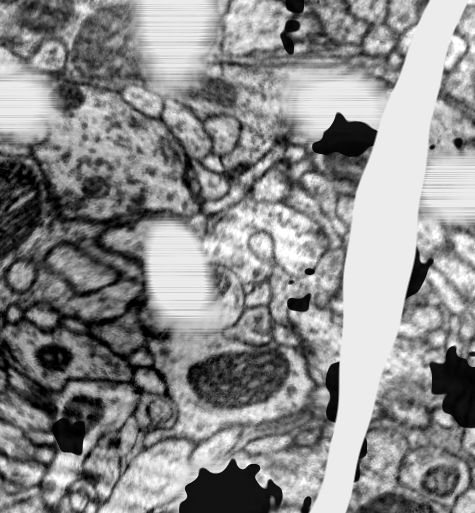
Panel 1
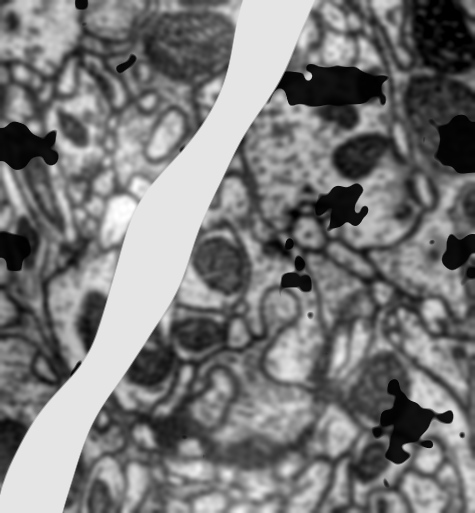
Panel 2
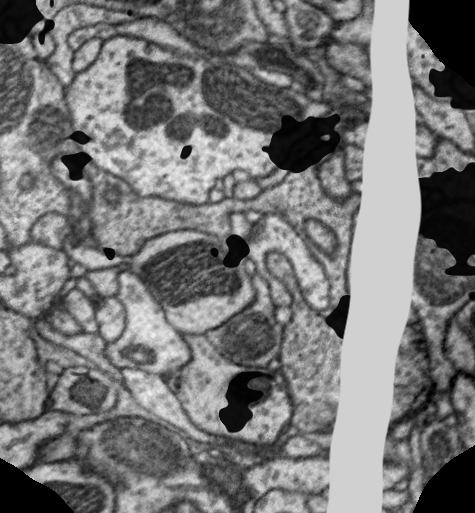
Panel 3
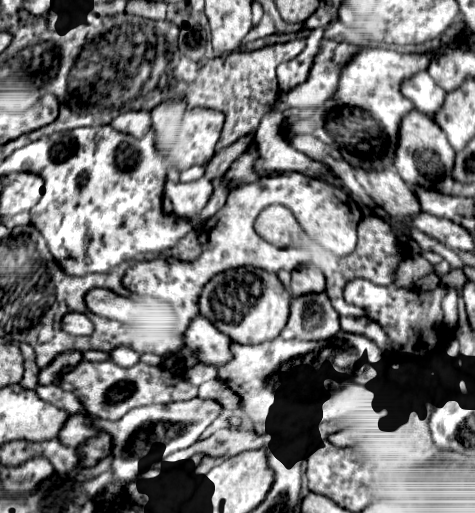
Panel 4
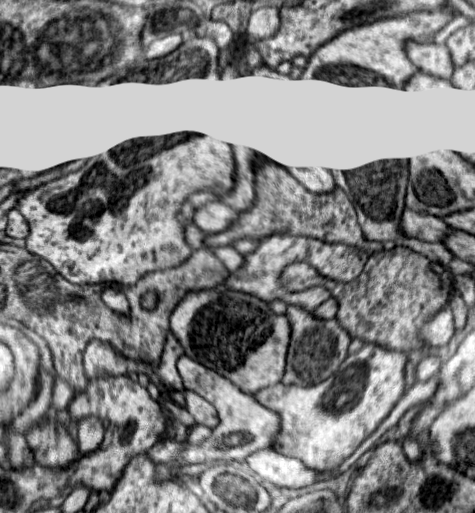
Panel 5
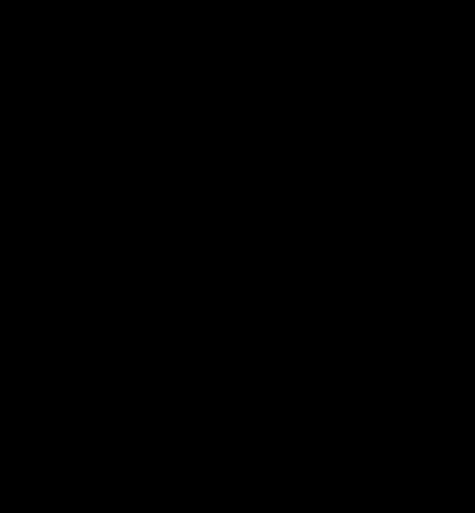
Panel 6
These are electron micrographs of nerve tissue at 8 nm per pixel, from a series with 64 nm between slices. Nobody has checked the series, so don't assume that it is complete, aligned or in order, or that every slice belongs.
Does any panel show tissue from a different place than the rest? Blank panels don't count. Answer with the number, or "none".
none

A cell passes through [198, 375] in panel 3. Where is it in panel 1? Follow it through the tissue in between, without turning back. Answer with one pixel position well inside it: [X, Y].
[218, 383]

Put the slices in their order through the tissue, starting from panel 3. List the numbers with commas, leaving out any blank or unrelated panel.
3, 5, 2, 4, 1

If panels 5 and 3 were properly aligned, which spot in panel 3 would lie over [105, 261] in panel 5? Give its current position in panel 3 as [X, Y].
[130, 161]

